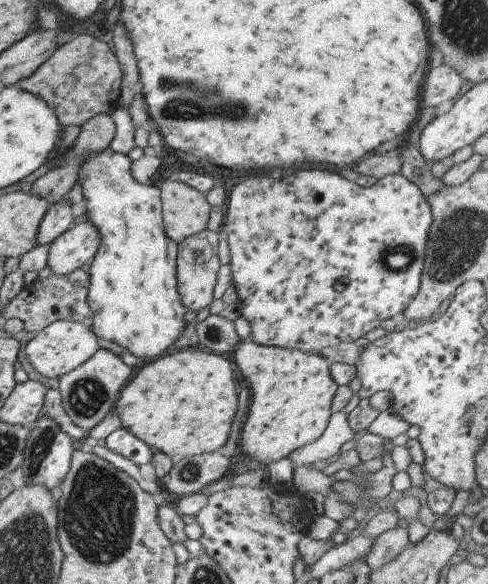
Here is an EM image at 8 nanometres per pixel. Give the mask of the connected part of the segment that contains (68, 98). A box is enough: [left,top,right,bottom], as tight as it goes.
[17,34,123,128]

